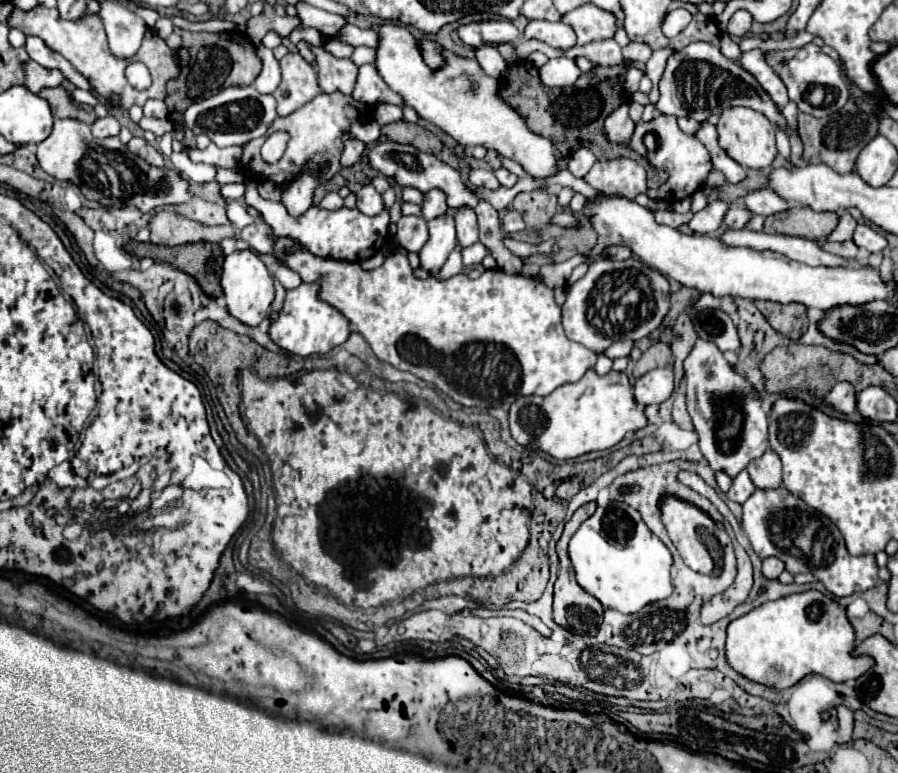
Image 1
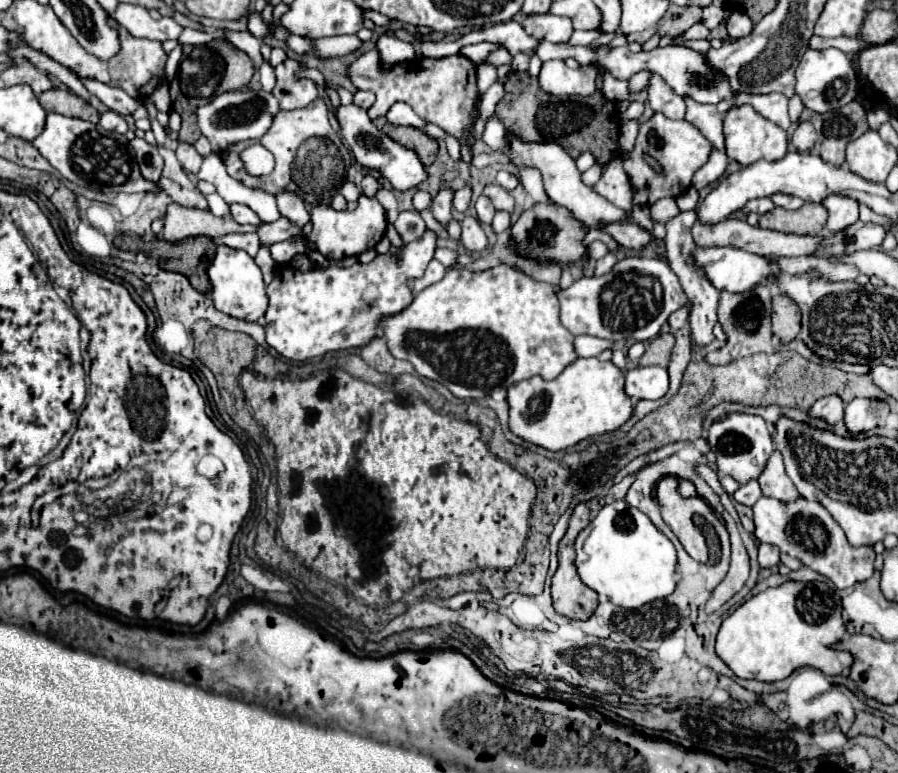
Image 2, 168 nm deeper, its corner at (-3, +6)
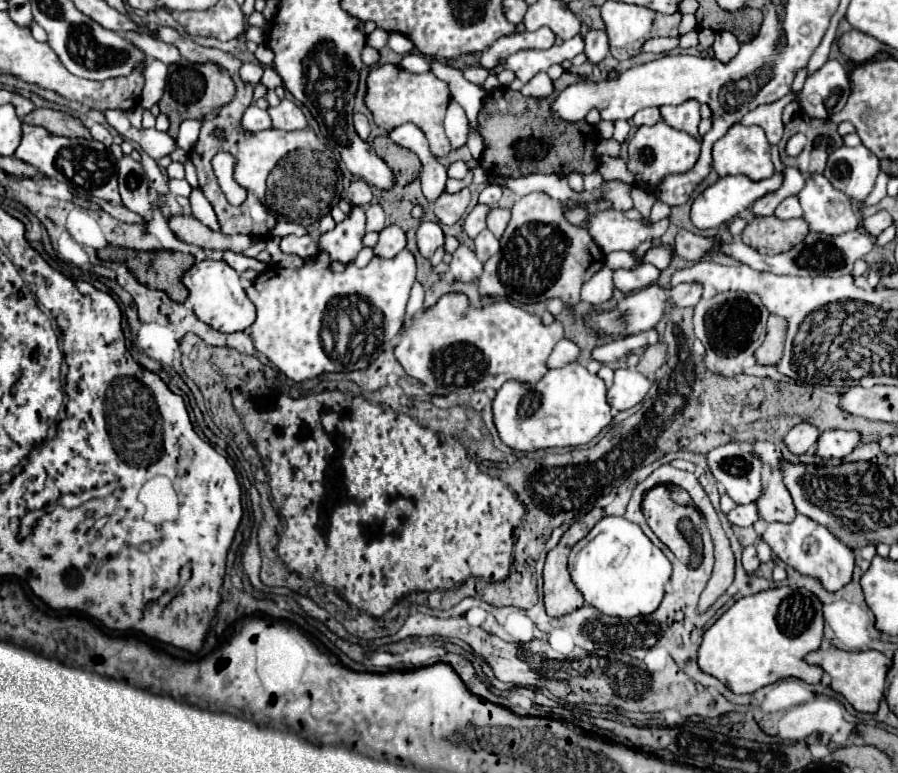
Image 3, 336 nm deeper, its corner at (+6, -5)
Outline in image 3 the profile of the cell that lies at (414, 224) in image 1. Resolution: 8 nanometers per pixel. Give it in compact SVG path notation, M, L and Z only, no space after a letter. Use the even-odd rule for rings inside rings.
M392 225L392 227L386 227L386 229L380 231L380 239L378 239L376 247L374 247L374 255L388 259L388 257L398 255L404 247L406 247L404 231L400 227Z

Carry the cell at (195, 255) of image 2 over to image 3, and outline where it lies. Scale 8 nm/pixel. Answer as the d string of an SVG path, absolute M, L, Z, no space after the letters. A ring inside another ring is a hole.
M148 251L136 253L126 265L142 285L164 291L172 301L182 303L188 295L186 287L182 287L182 275L194 261L192 255L178 251Z

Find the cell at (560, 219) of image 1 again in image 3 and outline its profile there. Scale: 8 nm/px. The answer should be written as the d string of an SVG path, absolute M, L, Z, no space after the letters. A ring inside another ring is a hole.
M652 247L646 255L644 255L644 263L652 263L652 265L656 265L658 269L666 269L668 265L670 265L670 261L672 261L672 251L668 251L668 249L664 249L664 247Z

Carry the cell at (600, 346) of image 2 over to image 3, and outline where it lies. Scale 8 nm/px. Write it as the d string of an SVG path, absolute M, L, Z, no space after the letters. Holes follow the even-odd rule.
M562 339L562 341L558 341L558 343L556 343L556 347L552 349L552 353L550 353L550 357L548 357L548 363L546 363L546 365L548 365L550 369L564 367L566 363L576 361L578 353L580 353L580 349L578 349L572 341Z

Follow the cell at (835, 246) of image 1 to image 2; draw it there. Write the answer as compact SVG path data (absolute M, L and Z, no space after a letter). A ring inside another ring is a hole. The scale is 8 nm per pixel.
M723 220L713 226L701 226L699 222L695 222L693 240L695 240L695 244L703 244L703 246L707 246L707 244L719 244L719 246L735 244L747 252L767 254L767 256L805 256L805 254L813 254L825 242L823 236L809 236L809 234L797 236L797 234L765 230L761 226L749 226L745 220Z

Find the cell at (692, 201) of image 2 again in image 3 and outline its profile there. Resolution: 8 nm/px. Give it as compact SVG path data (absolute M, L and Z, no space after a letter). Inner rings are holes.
M576 207L566 211L566 217L574 225L580 225L580 227L584 225L606 255L622 249L632 251L642 241L656 241L668 229L668 219L646 225L642 221L628 219L622 211L616 211L616 209L600 211L598 215L586 215L582 207Z

